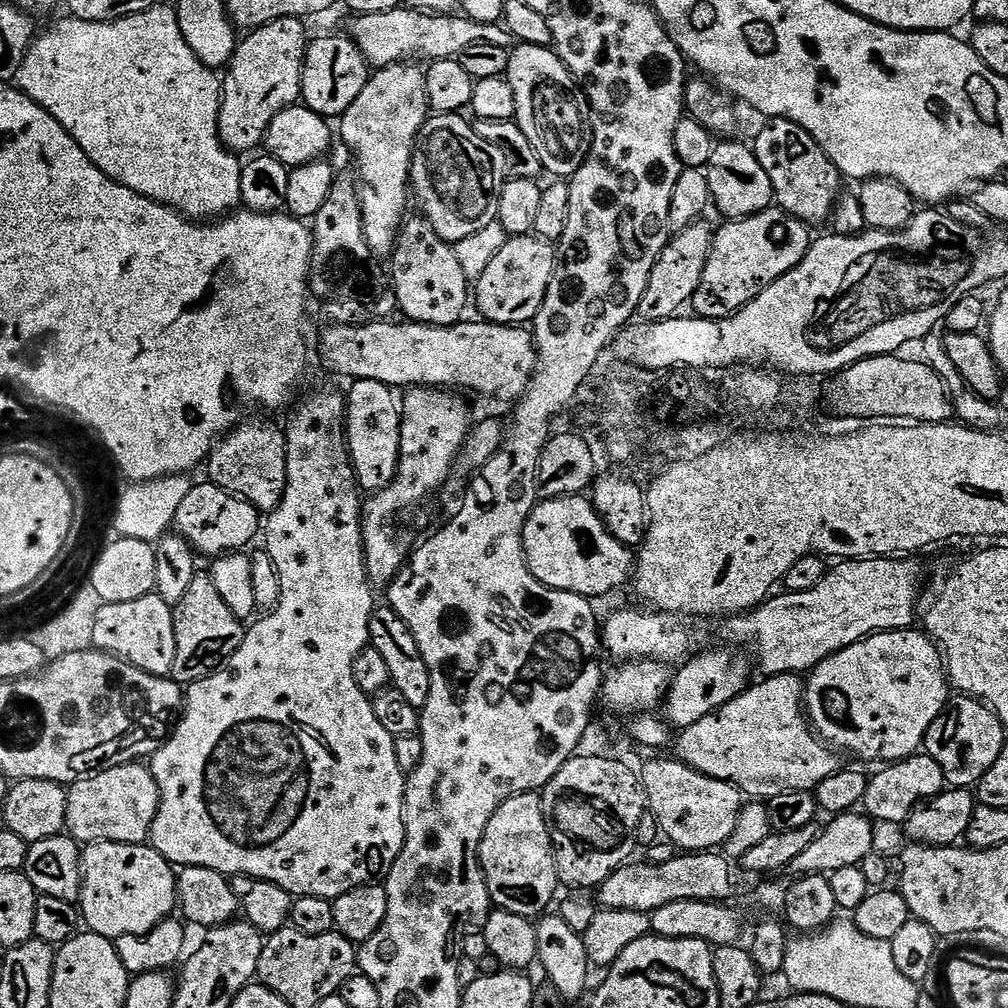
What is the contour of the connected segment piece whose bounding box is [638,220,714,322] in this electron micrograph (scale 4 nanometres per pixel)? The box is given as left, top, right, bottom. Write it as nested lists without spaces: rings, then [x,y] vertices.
[[[699,220],[669,239],[650,274],[650,282],[646,282],[646,294],[642,294],[638,309],[641,321],[671,320],[683,309],[680,308],[683,304],[684,307],[691,305],[692,296],[702,282],[702,270],[706,270],[706,259],[709,258],[709,250],[712,248],[713,235],[713,225],[710,226],[706,220]]]

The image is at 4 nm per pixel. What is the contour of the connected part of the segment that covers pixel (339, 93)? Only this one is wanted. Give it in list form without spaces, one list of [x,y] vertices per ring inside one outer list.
[[[347,35],[320,36],[317,40],[315,37],[308,45],[302,66],[300,95],[303,107],[325,118],[339,118],[354,106],[354,98],[362,94],[369,75],[370,66],[362,50]]]

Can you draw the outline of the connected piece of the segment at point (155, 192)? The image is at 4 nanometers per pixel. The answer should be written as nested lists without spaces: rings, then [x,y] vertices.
[[[157,3],[142,14],[127,16],[121,20],[102,22],[86,22],[75,18],[60,20],[45,36],[37,35],[32,41],[31,48],[24,55],[22,66],[18,70],[14,84],[24,95],[28,96],[42,110],[46,110],[56,121],[66,129],[70,138],[82,146],[86,158],[109,176],[114,182],[134,190],[134,194],[142,194],[167,208],[173,208],[181,216],[188,217],[193,222],[205,218],[220,218],[225,214],[241,207],[240,202],[240,170],[242,160],[237,153],[224,147],[220,141],[220,101],[222,99],[222,80],[213,69],[205,64],[186,46],[186,38],[182,38],[182,26],[178,26],[175,7]]]

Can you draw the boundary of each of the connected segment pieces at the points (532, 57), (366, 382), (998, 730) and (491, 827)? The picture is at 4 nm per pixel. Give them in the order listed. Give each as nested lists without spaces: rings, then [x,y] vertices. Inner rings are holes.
[[[522,43],[508,53],[506,79],[510,90],[514,90],[514,123],[526,134],[530,146],[534,146],[541,169],[553,172],[556,178],[571,178],[592,149],[592,105],[580,83],[551,47]]]
[[[373,379],[355,380],[346,394],[345,436],[361,491],[379,492],[396,477],[400,465],[402,410],[395,391]]]
[[[960,694],[944,707],[944,712],[934,722],[934,726],[930,726],[923,747],[926,755],[942,766],[944,783],[948,788],[971,789],[979,785],[986,770],[990,770],[998,754],[1002,754],[1002,746],[1006,742],[1004,732],[1006,725],[983,700]]]
[[[520,792],[498,806],[494,818],[490,818],[482,834],[480,865],[486,878],[488,896],[499,911],[536,918],[551,909],[548,907],[551,906],[552,899],[553,904],[557,899],[556,888],[559,889],[561,883],[560,875],[556,873],[556,851],[552,849],[550,830],[544,817],[544,802],[537,793]]]

